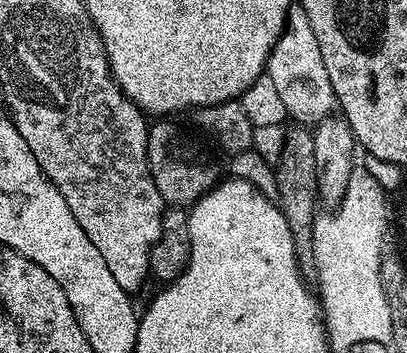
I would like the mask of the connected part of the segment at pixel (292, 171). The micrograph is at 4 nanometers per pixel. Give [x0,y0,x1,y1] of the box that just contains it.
[274,125,318,280]

